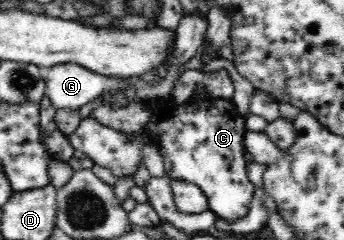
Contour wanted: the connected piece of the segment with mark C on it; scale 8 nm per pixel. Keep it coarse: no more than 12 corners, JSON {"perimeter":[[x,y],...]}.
{"perimeter":[[143,100],[169,179],[217,217],[250,211],[246,116],[233,100]]}

